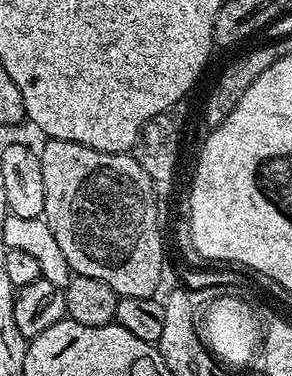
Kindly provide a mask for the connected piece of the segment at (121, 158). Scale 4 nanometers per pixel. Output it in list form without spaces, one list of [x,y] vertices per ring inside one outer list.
[[[48,139],[45,144],[38,151],[44,194],[42,218],[50,233],[54,233],[54,241],[58,241],[72,272],[106,281],[119,296],[153,298],[164,275],[164,239],[160,236],[160,219],[156,216],[158,191],[146,170],[132,153],[99,151],[61,139]]]

